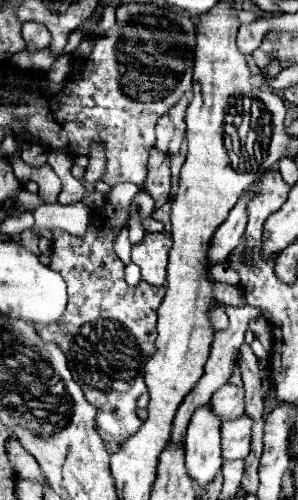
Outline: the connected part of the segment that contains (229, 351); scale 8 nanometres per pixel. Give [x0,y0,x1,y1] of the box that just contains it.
[171,303,264,442]

